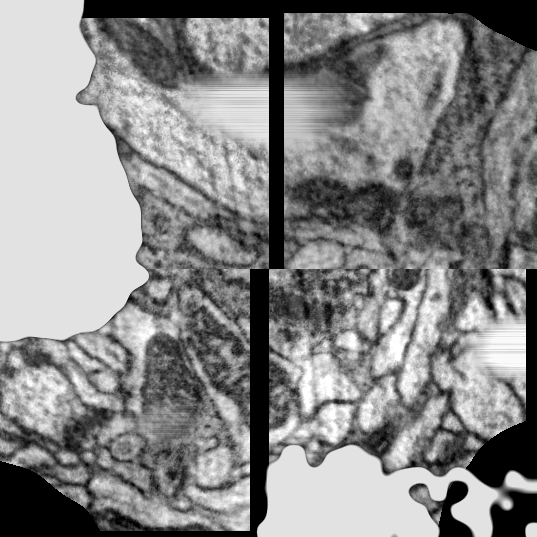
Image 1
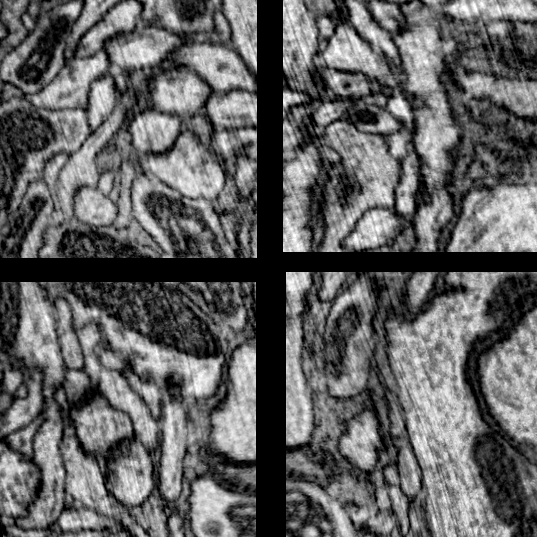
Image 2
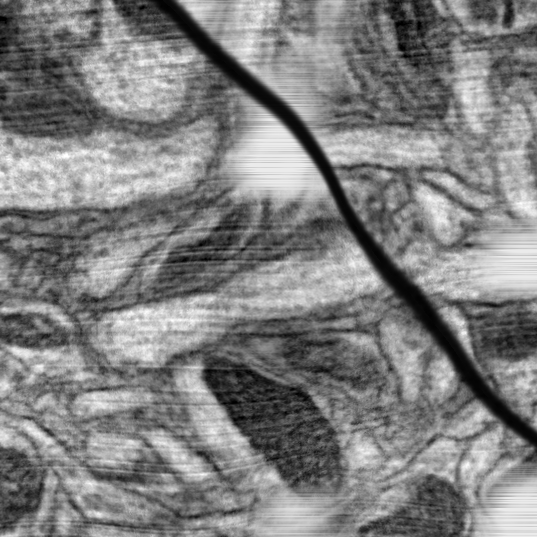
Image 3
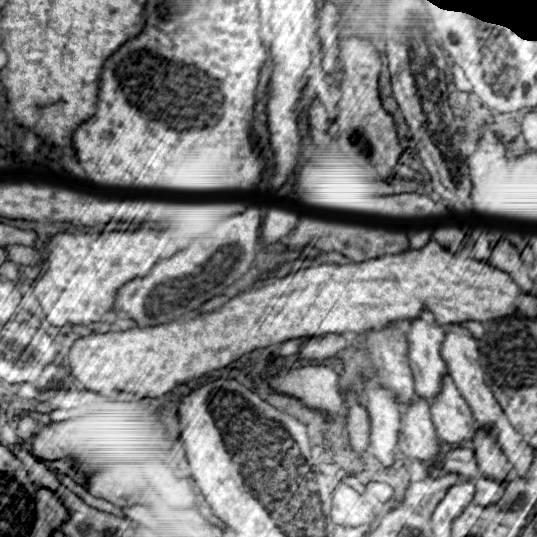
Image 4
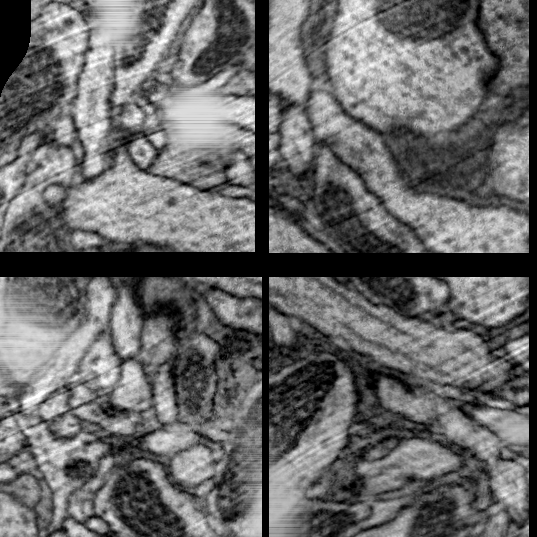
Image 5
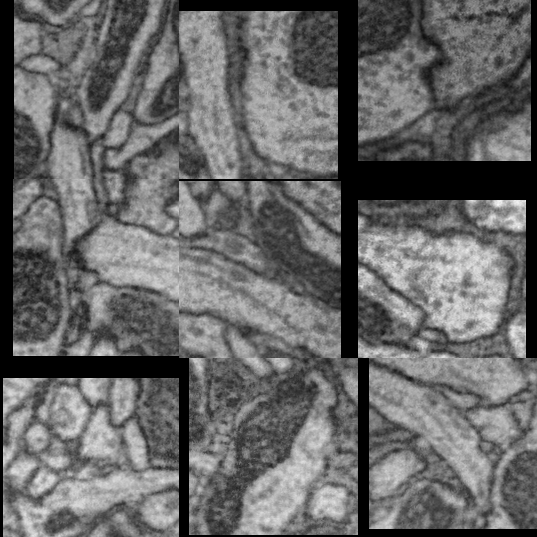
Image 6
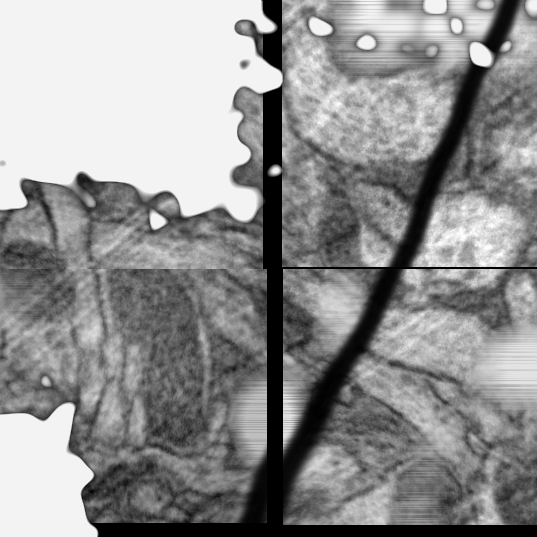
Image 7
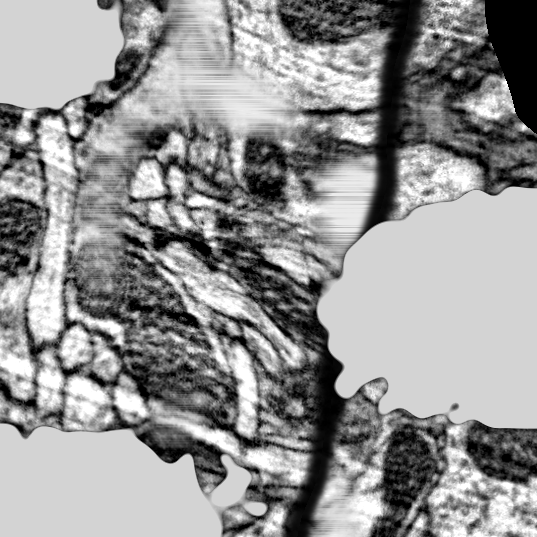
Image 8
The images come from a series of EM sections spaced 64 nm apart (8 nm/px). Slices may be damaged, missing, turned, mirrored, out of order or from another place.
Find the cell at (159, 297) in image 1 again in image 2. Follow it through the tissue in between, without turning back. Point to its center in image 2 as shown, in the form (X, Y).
(245, 421)

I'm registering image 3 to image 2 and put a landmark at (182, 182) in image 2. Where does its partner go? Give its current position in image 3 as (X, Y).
(394, 353)

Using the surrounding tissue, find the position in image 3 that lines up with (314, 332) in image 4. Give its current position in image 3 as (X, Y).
(345, 303)

